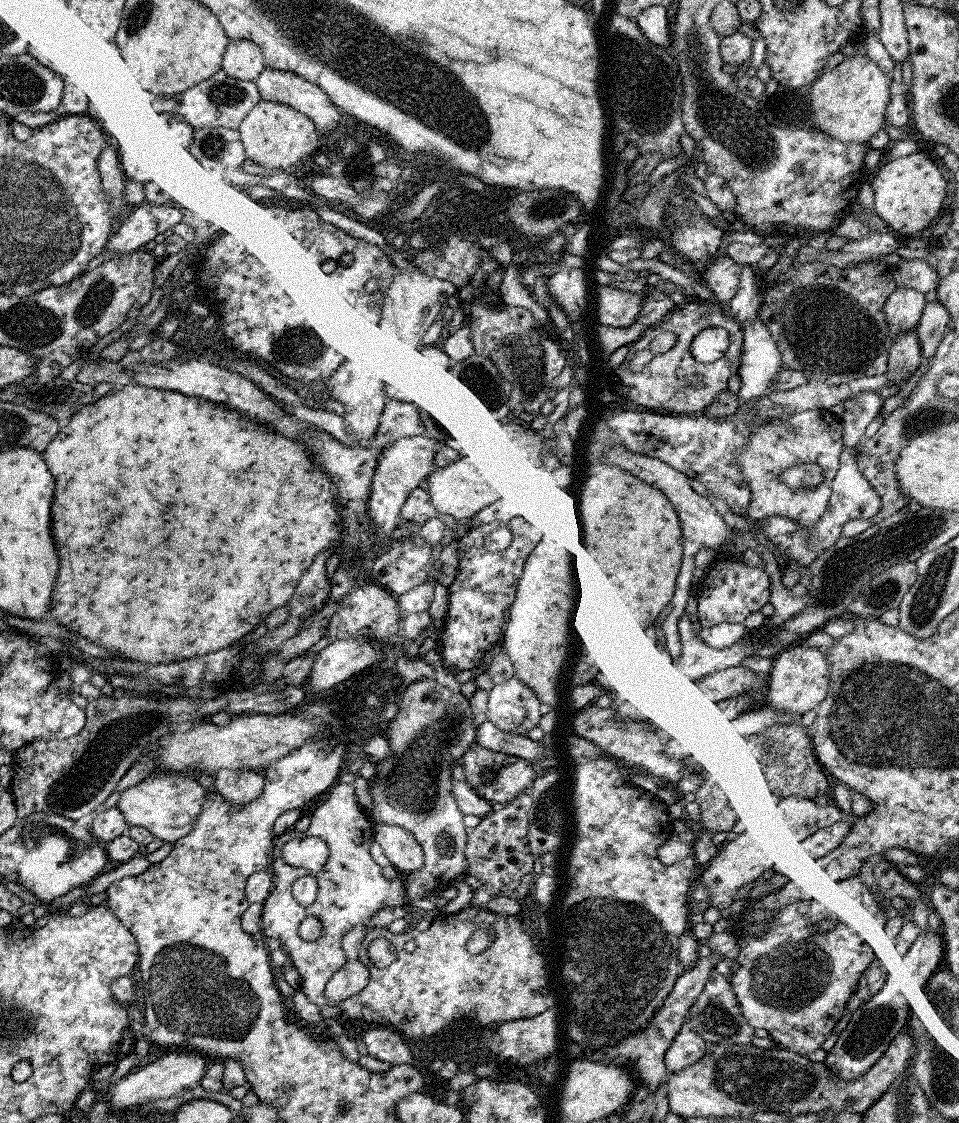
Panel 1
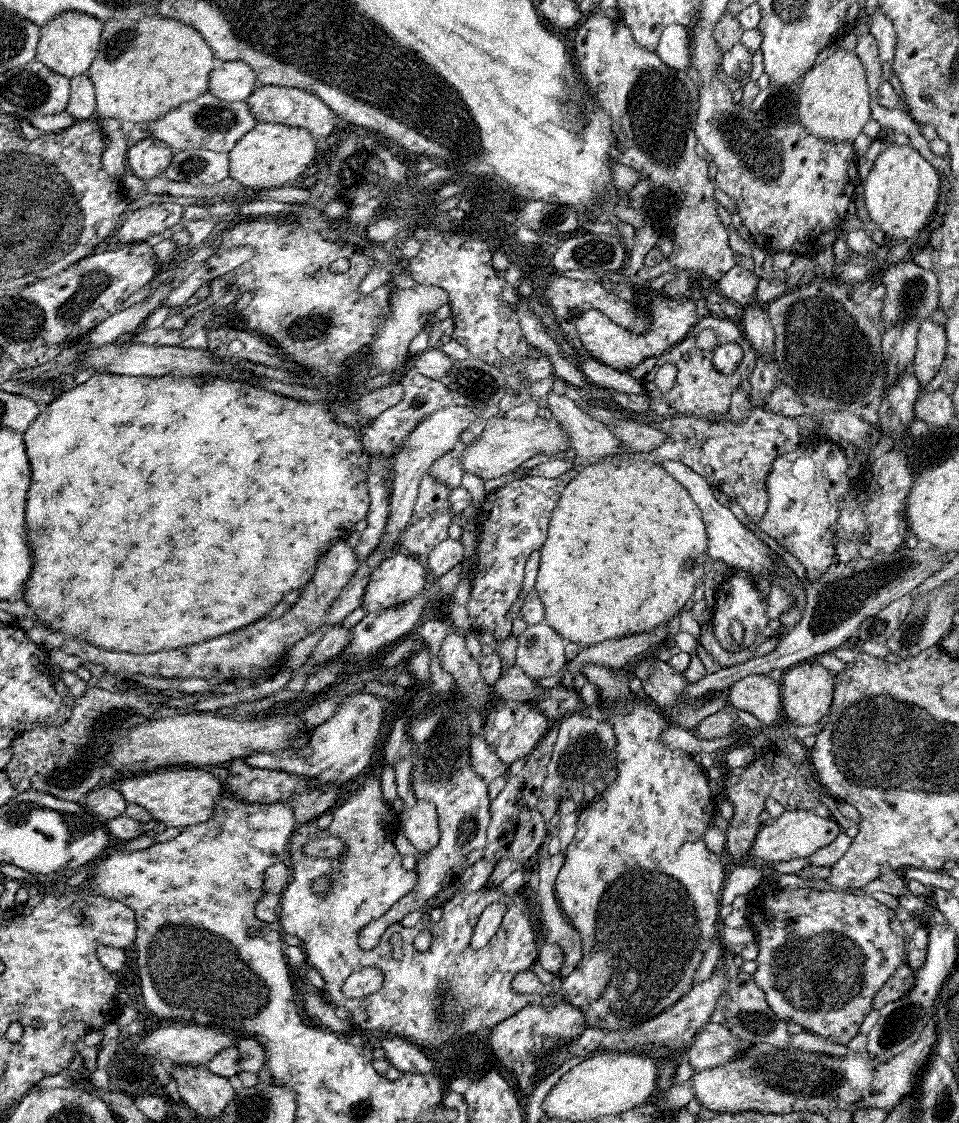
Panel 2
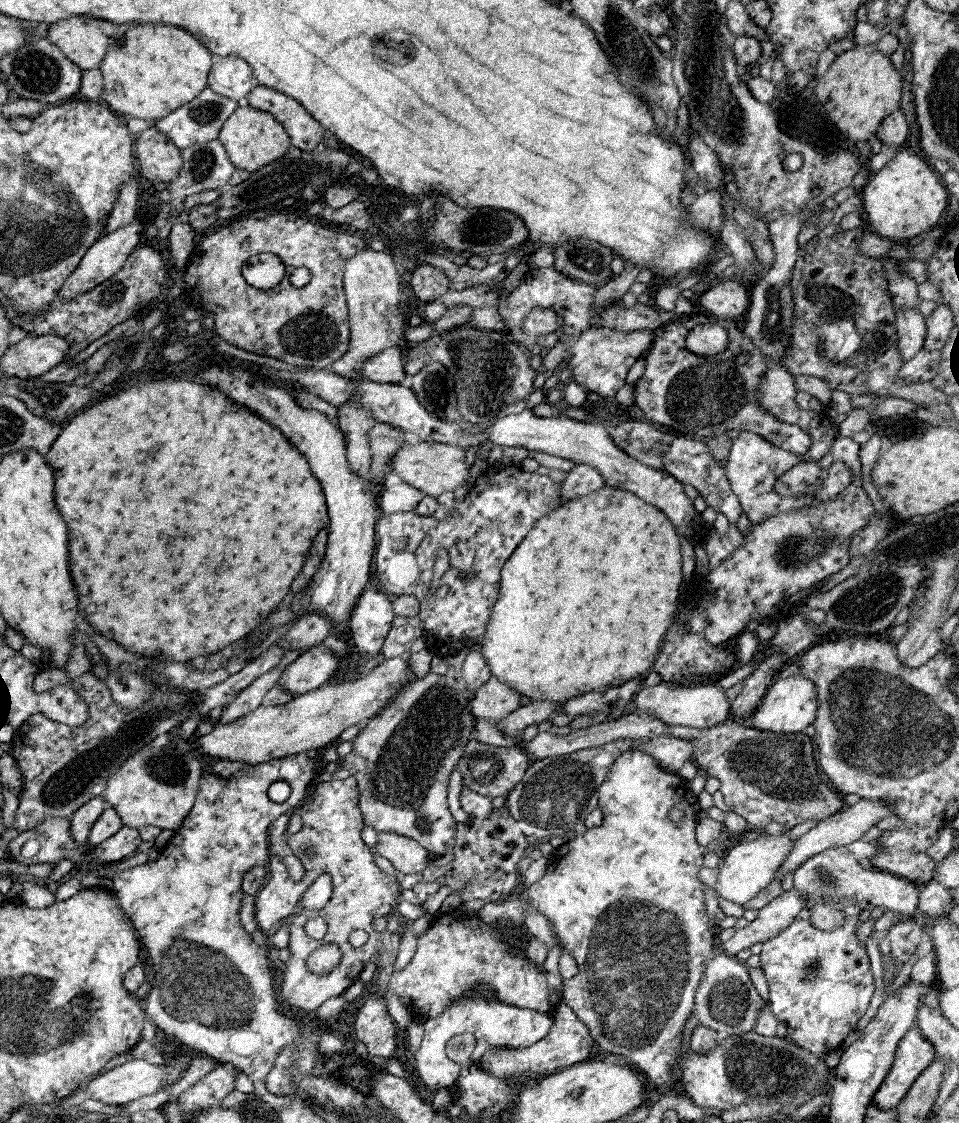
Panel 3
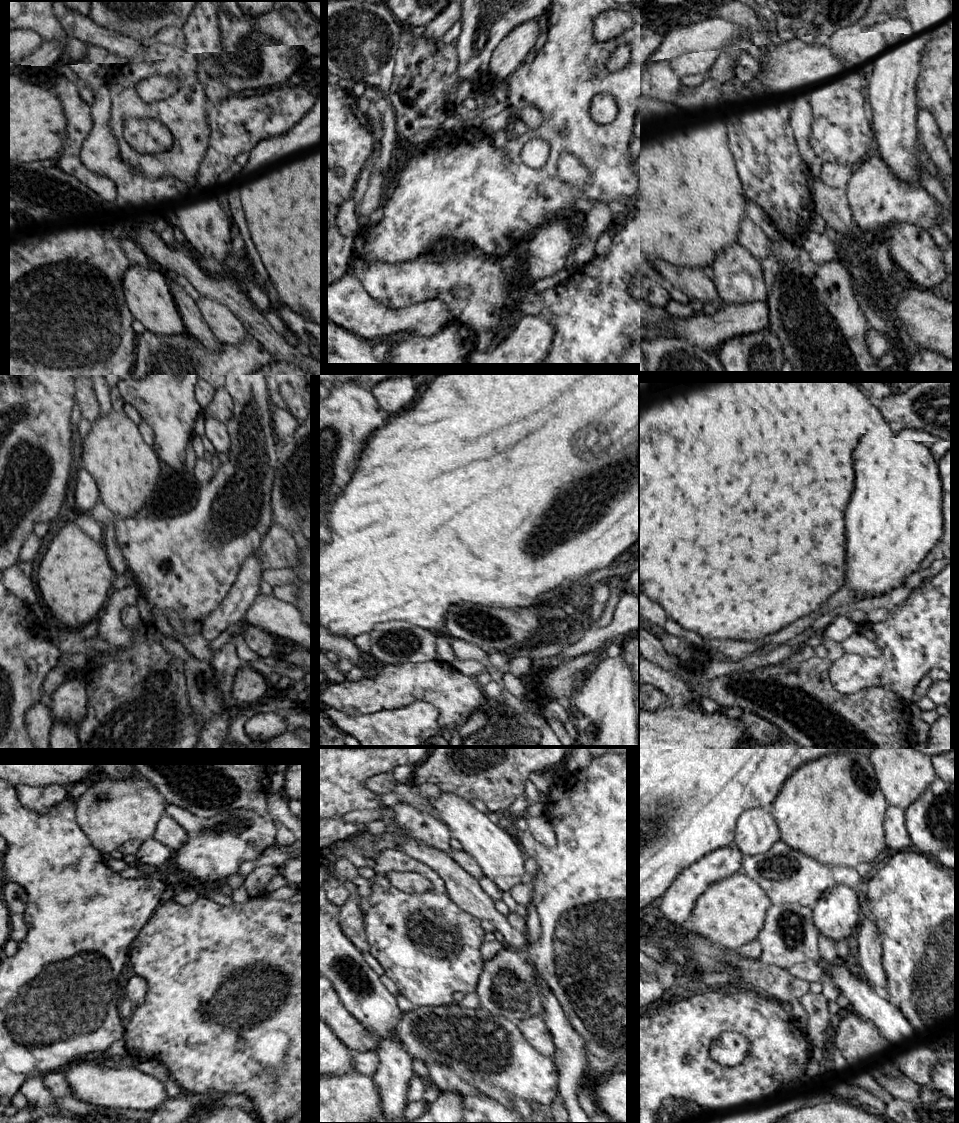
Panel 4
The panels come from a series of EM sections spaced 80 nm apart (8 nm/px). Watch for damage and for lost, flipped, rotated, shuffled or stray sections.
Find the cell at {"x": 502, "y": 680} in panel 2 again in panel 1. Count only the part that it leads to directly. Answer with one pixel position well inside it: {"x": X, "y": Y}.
{"x": 489, "y": 735}

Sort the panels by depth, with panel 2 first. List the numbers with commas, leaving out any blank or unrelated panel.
2, 1, 4, 3

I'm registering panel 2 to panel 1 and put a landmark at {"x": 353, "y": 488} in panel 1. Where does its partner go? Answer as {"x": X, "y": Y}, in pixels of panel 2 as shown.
{"x": 371, "y": 462}

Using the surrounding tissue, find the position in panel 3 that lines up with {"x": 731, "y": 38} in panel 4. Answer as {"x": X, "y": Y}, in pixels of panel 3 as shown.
{"x": 549, "y": 435}

